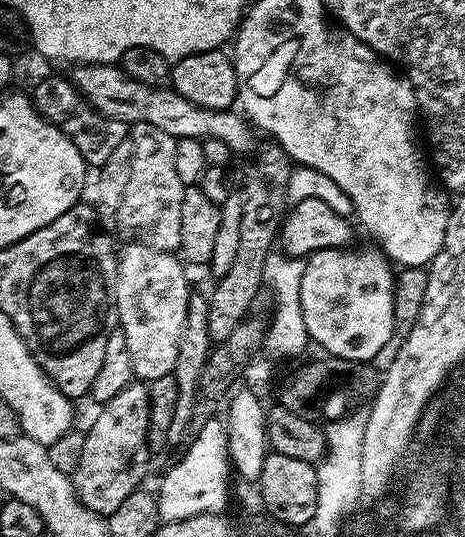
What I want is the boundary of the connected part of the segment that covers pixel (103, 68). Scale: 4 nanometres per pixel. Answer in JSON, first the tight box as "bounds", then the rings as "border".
{"bounds":[70,64,254,154],"border":[[[79,64],[70,73],[73,84],[89,105],[111,119],[118,119],[129,125],[142,123],[153,125],[176,139],[211,138],[225,141],[233,154],[248,152],[254,141],[253,128],[249,122],[235,110],[212,110],[194,106],[171,87],[150,87],[134,81],[113,64]]]}

